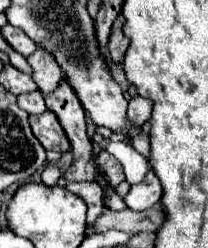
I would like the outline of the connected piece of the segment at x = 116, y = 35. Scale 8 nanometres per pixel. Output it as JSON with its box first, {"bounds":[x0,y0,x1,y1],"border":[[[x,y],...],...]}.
{"bounds":[108,17,130,63],"border":[[[118,17],[112,25],[112,33],[110,33],[110,43],[108,43],[108,49],[110,49],[110,57],[114,63],[120,63],[126,55],[126,49],[130,45],[130,41],[122,35],[122,25],[124,25],[124,19]]]}

